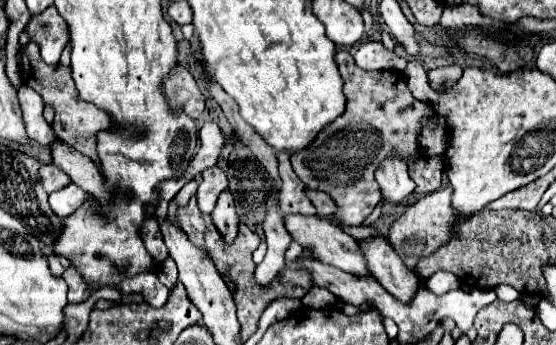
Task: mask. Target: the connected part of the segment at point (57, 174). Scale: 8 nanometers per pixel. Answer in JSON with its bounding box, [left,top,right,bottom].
[39,164,71,192]

